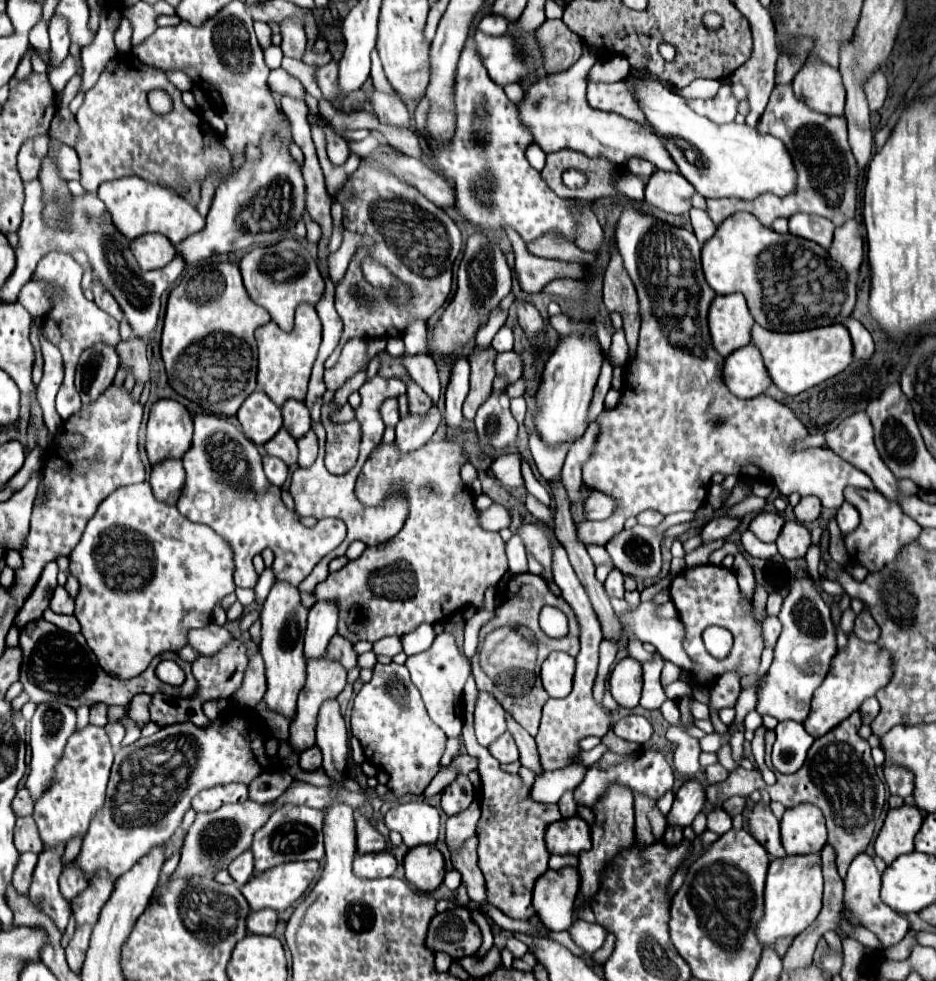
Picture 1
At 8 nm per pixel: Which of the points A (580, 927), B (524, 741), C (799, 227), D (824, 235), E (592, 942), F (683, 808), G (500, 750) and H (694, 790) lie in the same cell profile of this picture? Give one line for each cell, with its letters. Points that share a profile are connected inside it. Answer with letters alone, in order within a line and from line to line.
A E
B
C D
F H
G

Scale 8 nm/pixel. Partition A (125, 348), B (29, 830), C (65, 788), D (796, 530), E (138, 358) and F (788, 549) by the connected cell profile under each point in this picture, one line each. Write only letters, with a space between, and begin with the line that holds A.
A E
B
C
D F

